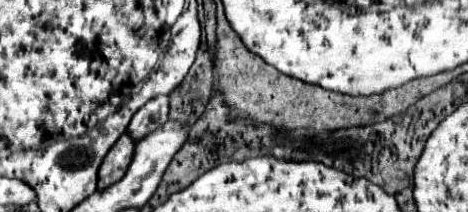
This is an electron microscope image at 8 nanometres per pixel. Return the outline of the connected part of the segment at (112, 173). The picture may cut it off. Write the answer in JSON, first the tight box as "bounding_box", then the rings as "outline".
{"bounding_box":[98,133,136,191],"outline":[[[124,133],[116,141],[116,145],[110,149],[110,153],[106,155],[106,159],[98,171],[98,189],[100,191],[114,185],[116,181],[120,181],[124,177],[126,169],[130,167],[130,157],[134,157],[134,145],[136,145],[136,141],[130,141],[130,137],[126,137],[126,133]]]}

